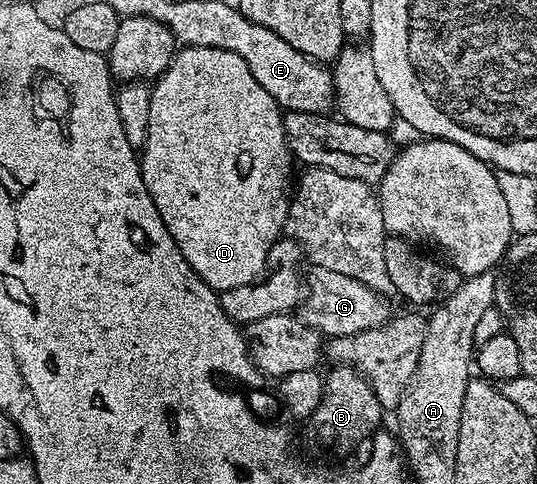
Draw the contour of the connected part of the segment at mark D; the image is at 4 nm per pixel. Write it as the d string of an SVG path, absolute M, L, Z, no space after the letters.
M184 46L177 51L168 69L151 87L143 80L130 80L121 83L115 89L114 95L122 130L127 140L130 141L130 146L137 150L142 149L139 161L142 178L146 182L146 190L150 190L150 198L154 198L154 206L158 206L158 214L162 214L162 222L166 230L170 230L170 238L174 238L178 250L182 250L182 258L190 262L194 274L198 274L198 278L202 278L202 282L209 284L218 294L226 290L234 290L234 286L246 286L259 280L269 267L268 255L271 254L272 247L275 246L277 240L281 239L284 231L290 201L288 179L292 176L294 157L284 133L284 112L280 105L274 102L274 98L270 98L270 94L266 94L266 90L258 86L258 78L250 74L250 66L246 66L246 62L242 62L242 58L238 58L238 54L230 50Z

